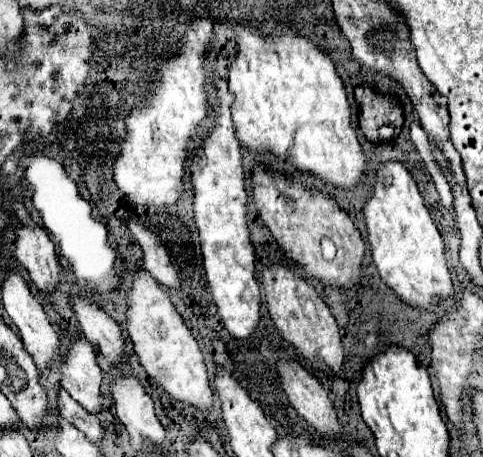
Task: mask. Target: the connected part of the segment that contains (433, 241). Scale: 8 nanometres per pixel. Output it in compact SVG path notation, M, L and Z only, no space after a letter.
M400 161L380 163L370 197L362 205L374 265L396 295L418 309L432 309L438 299L452 299L454 285L444 259L442 237L432 223L418 185Z

